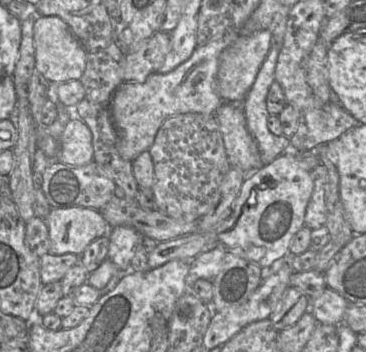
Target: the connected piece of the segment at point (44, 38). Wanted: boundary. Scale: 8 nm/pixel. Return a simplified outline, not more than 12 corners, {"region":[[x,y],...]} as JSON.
{"region":[[37,16],[35,68],[80,80],[87,52],[58,16]]}

